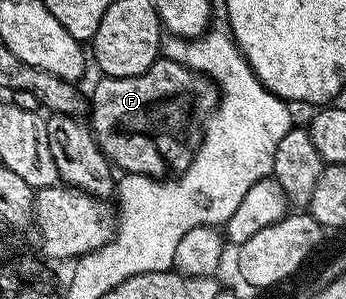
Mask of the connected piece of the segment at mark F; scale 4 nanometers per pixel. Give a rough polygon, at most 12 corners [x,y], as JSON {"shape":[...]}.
{"shape":[[167,58],[90,91],[121,173],[185,172],[218,88]]}

